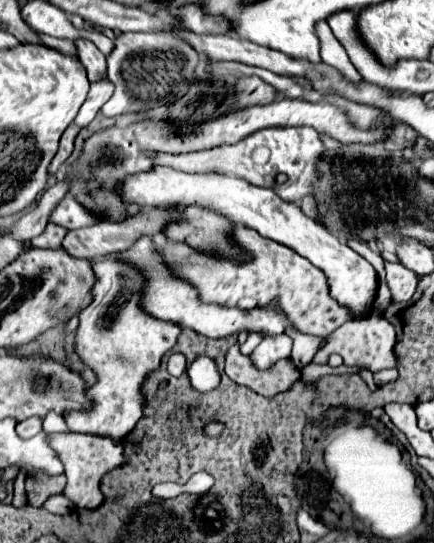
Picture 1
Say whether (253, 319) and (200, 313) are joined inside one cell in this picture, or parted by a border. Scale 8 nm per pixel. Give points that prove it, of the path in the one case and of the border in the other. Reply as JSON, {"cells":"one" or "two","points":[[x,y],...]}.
{"cells":"one","points":[[223,316]]}

